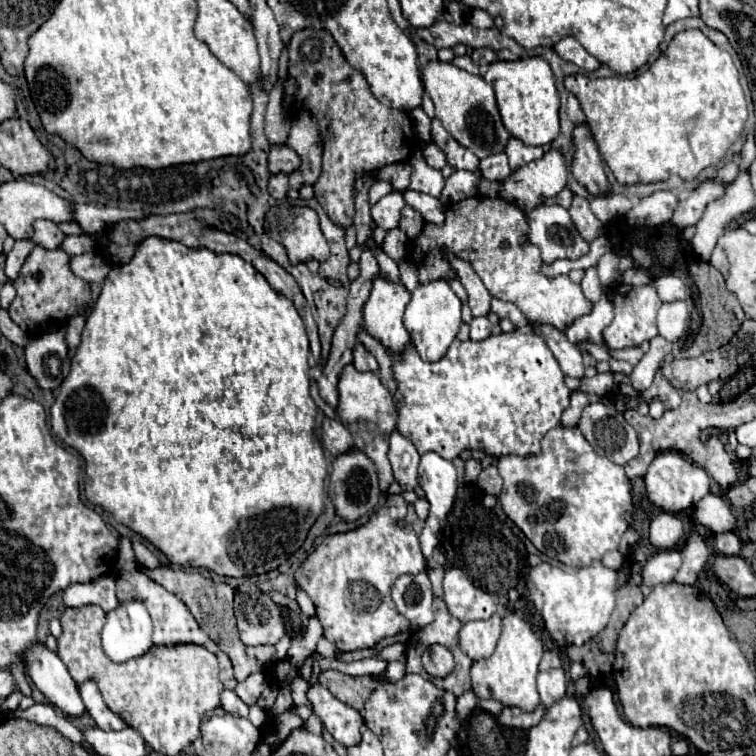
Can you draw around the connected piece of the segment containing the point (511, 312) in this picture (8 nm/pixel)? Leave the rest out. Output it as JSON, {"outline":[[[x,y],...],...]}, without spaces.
{"outline":[[[492,297],[492,311],[502,317],[502,319],[510,319],[518,329],[522,329],[524,333],[526,331],[532,331],[532,325],[524,319],[524,315],[520,313],[520,309],[512,303],[506,303],[506,301],[500,301],[496,297]]]}

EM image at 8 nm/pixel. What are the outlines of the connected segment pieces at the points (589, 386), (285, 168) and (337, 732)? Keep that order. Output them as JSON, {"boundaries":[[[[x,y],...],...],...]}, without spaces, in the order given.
{"boundaries":[[[[596,373],[592,379],[582,379],[582,389],[584,393],[590,395],[606,395],[614,387],[614,375],[612,373]]],[[[272,145],[270,147],[270,153],[268,153],[270,175],[276,175],[276,173],[290,175],[298,167],[300,167],[300,157],[288,145]]],[[[318,681],[310,685],[308,701],[312,705],[312,713],[322,721],[324,729],[328,733],[332,733],[332,737],[336,741],[340,741],[344,747],[360,743],[362,715],[358,711],[354,711],[346,703],[338,701]]]]}

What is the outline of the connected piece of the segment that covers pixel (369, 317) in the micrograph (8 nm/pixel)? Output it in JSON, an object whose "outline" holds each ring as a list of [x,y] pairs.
{"outline":[[[378,275],[372,281],[370,297],[362,307],[364,329],[392,351],[400,351],[410,341],[410,335],[402,323],[408,301],[410,291],[402,281],[388,281]]]}

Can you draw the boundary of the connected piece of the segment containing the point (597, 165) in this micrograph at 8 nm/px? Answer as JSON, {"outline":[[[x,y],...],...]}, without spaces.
{"outline":[[[578,125],[574,129],[574,145],[576,145],[576,153],[574,153],[572,173],[574,173],[576,181],[580,185],[584,185],[590,195],[596,195],[596,197],[610,195],[612,187],[606,179],[596,141],[594,141],[592,133],[588,131],[588,127]]]}

